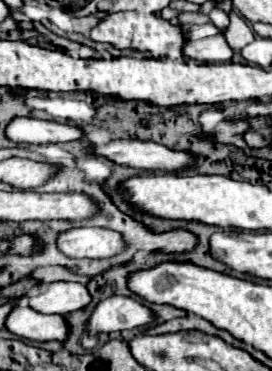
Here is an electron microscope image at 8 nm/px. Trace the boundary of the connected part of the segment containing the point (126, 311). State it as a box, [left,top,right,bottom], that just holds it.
[88,296,156,332]

